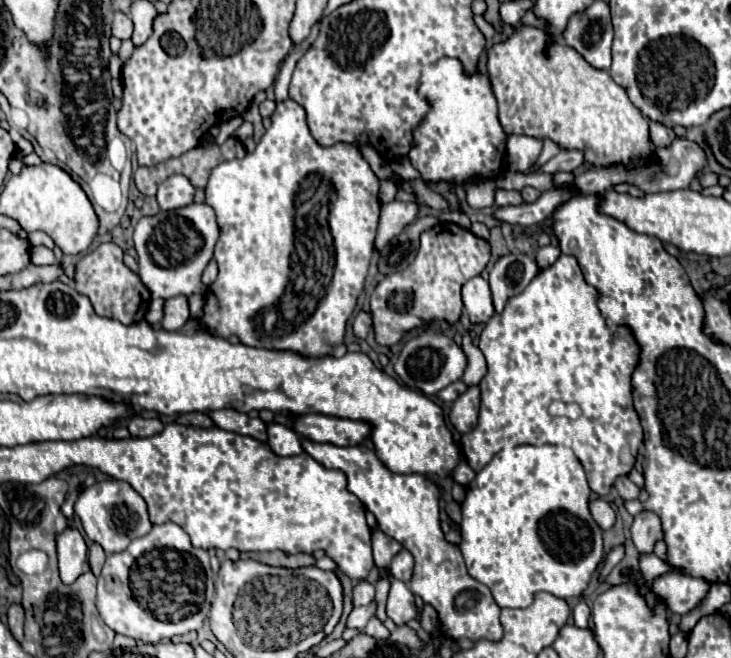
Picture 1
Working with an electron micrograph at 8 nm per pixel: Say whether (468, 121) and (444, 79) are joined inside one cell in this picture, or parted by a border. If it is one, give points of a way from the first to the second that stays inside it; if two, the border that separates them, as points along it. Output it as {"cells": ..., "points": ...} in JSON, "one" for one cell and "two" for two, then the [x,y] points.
{"cells":"one","points":[[463,100]]}

